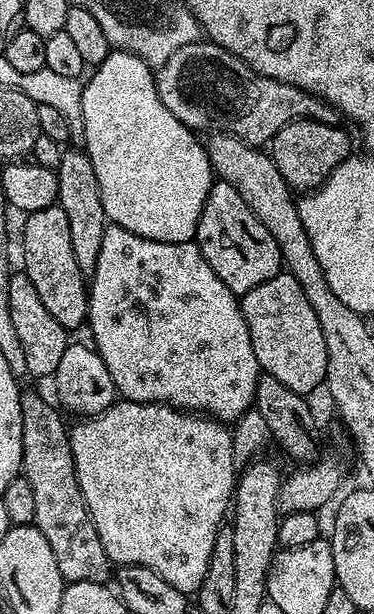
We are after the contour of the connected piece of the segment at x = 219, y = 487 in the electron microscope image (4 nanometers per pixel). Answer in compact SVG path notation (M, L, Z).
M115 401L110 404L107 411L101 411L98 415L89 416L85 422L78 421L78 424L69 428L70 448L72 449L72 461L76 465L76 481L80 485L80 493L84 497L84 501L88 505L88 513L92 517L92 525L96 529L96 533L100 533L100 545L104 545L104 553L109 557L111 564L127 567L128 565L144 565L144 569L152 569L152 573L160 573L160 577L164 577L164 581L168 581L168 585L176 585L176 589L180 589L188 597L193 596L204 581L204 573L208 573L208 561L212 557L212 545L216 545L216 537L218 536L219 527L223 526L225 517L232 507L234 498L234 488L236 486L236 462L233 453L233 437L231 428L225 422L219 421L211 416L195 413L177 407L170 407L167 403L132 403L129 401Z

